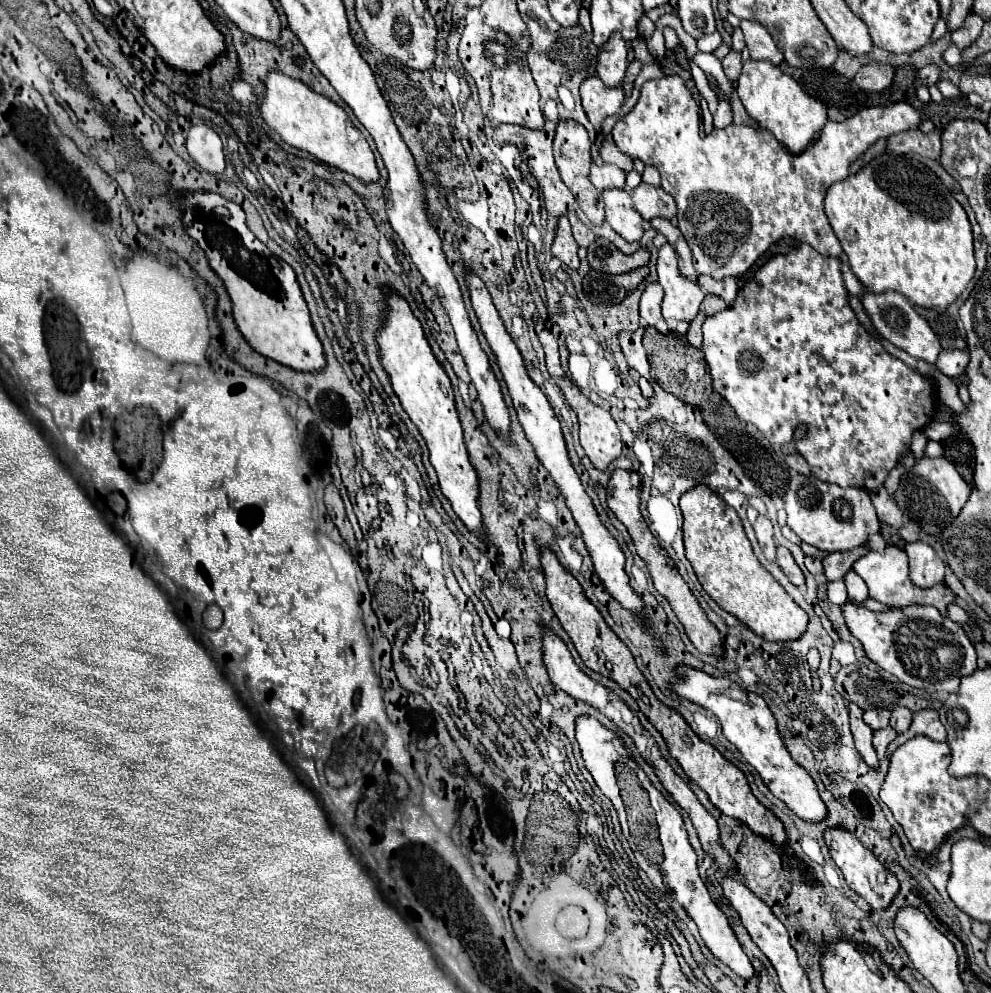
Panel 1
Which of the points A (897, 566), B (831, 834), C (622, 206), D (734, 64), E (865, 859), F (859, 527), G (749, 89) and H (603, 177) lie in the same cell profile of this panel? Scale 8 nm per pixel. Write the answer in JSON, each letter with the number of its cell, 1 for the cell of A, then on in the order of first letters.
{"A":1,"B":2,"C":3,"D":4,"E":2,"F":5,"G":6,"H":7}

